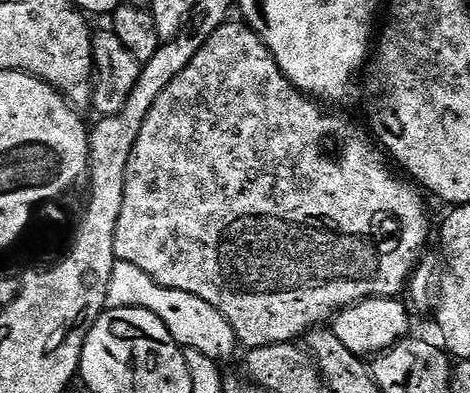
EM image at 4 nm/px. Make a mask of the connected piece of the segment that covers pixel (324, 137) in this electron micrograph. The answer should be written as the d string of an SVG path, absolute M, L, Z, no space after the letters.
M242 21L227 22L224 27L217 29L217 33L213 33L213 37L209 37L209 41L205 41L205 45L201 45L201 53L197 53L197 57L193 57L193 61L189 65L185 65L185 69L181 69L181 73L177 73L177 77L173 77L173 82L166 87L165 93L161 93L161 97L157 97L157 101L153 101L153 109L149 109L149 117L145 117L145 125L141 125L137 145L133 145L133 153L129 157L129 165L125 169L125 201L121 201L121 217L117 217L117 237L113 237L116 260L129 265L137 265L137 269L149 273L149 277L153 277L153 281L157 281L157 285L165 285L165 289L181 289L181 293L193 293L193 297L201 297L201 301L209 301L209 305L213 305L213 309L217 309L217 313L224 315L229 321L229 325L233 325L236 340L242 346L244 343L244 348L247 349L302 340L308 331L326 324L344 307L352 307L354 303L359 303L363 299L402 296L411 276L415 274L415 268L421 262L419 254L422 253L423 245L427 241L427 234L431 231L431 223L427 220L427 207L423 204L422 197L424 198L424 196L406 178L403 180L398 179L395 175L390 175L386 165L375 156L376 148L374 146L372 146L373 148L367 147L366 141L355 132L354 125L349 120L334 115L331 111L334 110L328 109L322 102L312 99L310 95L304 95L288 81L285 73L281 73L281 69L275 63L271 50L264 45L261 37L257 37L253 28L248 27Z

